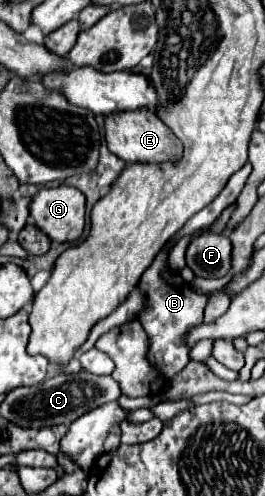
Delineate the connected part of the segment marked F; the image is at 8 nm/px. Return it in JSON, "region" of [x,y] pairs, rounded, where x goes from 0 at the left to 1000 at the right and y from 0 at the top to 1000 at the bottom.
{"region":[[[762,470],[709,494],[702,530],[740,558],[838,563],[875,538],[875,490],[853,474]]]}

